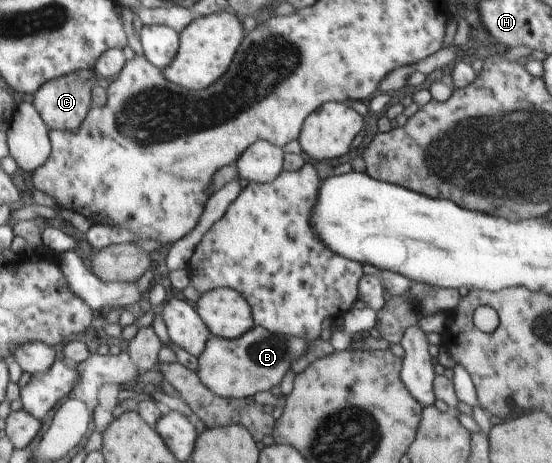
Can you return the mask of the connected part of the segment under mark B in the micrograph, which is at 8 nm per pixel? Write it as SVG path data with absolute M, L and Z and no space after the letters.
M254 325L249 331L240 335L237 339L223 339L213 336L208 339L203 353L198 355L198 370L195 371L200 377L201 383L208 387L215 395L222 398L248 398L254 396L257 391L270 391L274 385L279 385L285 372L293 359L297 359L307 350L307 343L311 340L299 336L279 335L271 333L264 327Z

